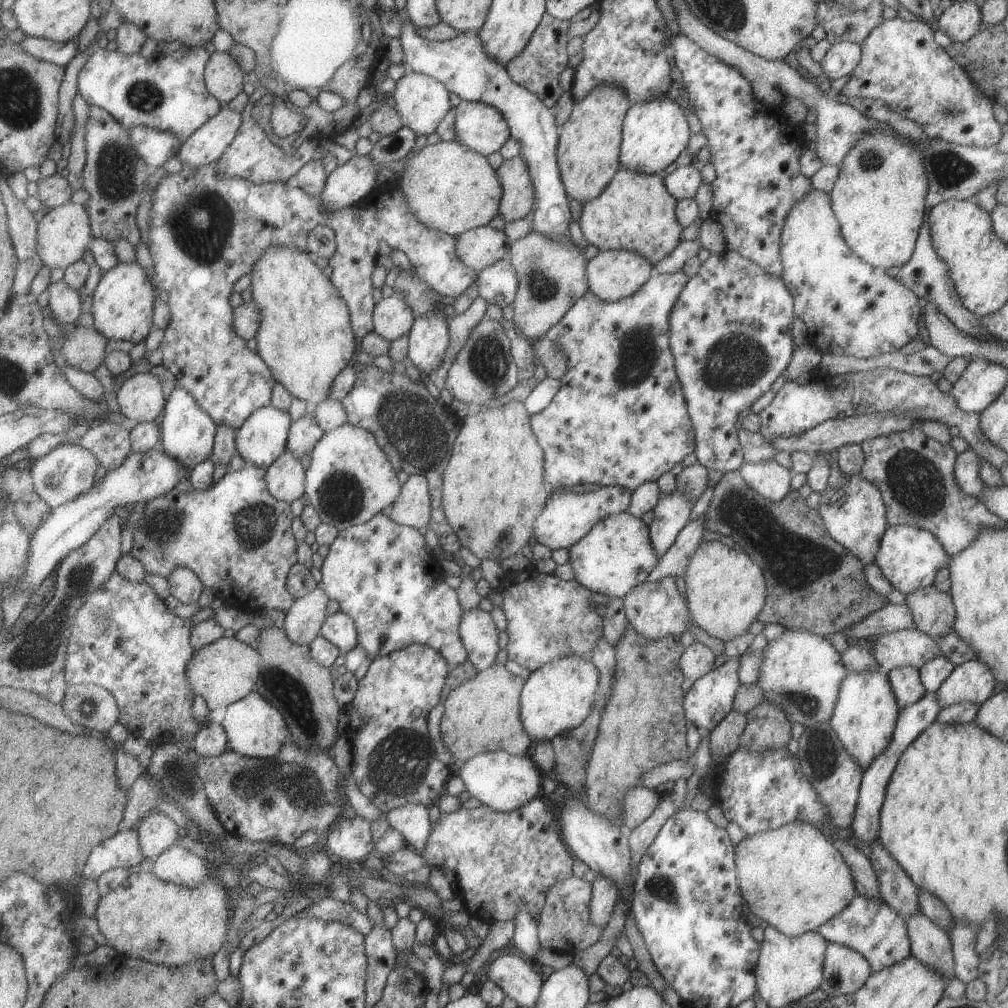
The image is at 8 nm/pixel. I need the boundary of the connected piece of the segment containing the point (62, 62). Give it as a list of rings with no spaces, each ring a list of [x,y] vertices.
[[[26,35],[21,42],[21,46],[39,60],[62,67],[67,67],[71,60],[80,52],[78,38],[69,42],[55,42]]]

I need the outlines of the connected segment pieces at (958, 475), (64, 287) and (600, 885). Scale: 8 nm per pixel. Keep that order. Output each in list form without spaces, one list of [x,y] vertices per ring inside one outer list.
[[[968,449],[956,456],[954,464],[954,475],[960,489],[968,495],[979,497],[984,490],[978,470],[980,458],[971,449]]]
[[[64,279],[51,283],[48,288],[49,307],[59,325],[74,326],[80,320],[83,311],[81,292],[69,286]]]
[[[596,875],[589,903],[589,920],[602,930],[609,922],[618,899],[618,888],[607,877]]]

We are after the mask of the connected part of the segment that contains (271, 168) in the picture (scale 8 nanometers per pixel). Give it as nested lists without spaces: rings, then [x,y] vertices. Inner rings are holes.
[[[261,84],[261,88],[256,87],[256,91],[250,96],[249,104],[242,112],[243,122],[236,139],[229,146],[224,154],[220,165],[223,174],[227,177],[239,177],[250,180],[251,182],[262,185],[273,181],[293,182],[296,174],[309,162],[315,160],[317,152],[320,150],[319,140],[311,137],[305,140],[300,146],[298,154],[290,157],[285,150],[277,146],[265,132],[265,129],[255,120],[255,105],[267,94],[271,93],[269,88]]]

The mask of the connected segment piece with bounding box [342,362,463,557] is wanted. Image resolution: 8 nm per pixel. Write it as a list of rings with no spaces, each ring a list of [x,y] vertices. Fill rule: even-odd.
[[[355,362],[355,366],[358,370],[355,390],[342,400],[346,406],[348,422],[370,430],[377,436],[381,448],[385,449],[397,472],[403,470],[409,475],[421,475],[428,479],[432,519],[427,529],[435,532],[444,552],[456,557],[463,545],[444,515],[443,474],[452,455],[453,443],[460,432],[460,418],[449,410],[449,406],[439,406],[425,388],[417,386],[417,382],[413,382],[406,374],[387,373],[374,364],[370,366]]]

